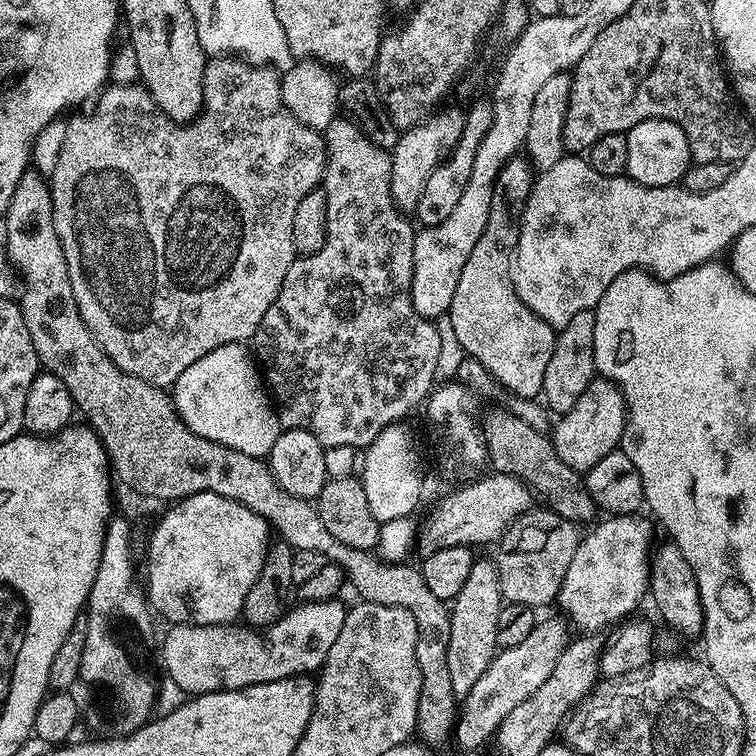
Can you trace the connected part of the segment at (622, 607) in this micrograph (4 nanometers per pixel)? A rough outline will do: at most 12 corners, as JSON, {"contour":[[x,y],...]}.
{"contour":[[609,515],[581,535],[558,597],[577,633],[629,619],[652,528]]}

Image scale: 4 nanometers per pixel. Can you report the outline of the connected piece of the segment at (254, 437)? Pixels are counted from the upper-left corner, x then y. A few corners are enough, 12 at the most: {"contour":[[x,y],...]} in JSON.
{"contour":[[218,346],[170,385],[184,425],[266,458],[282,425],[253,353]]}

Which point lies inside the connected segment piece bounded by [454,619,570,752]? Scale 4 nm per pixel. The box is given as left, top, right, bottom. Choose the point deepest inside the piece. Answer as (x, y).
(515, 672)

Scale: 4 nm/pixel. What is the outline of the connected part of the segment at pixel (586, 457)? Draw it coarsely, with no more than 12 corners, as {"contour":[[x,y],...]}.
{"contour":[[593,378],[550,432],[558,458],[587,474],[619,449],[628,405]]}

